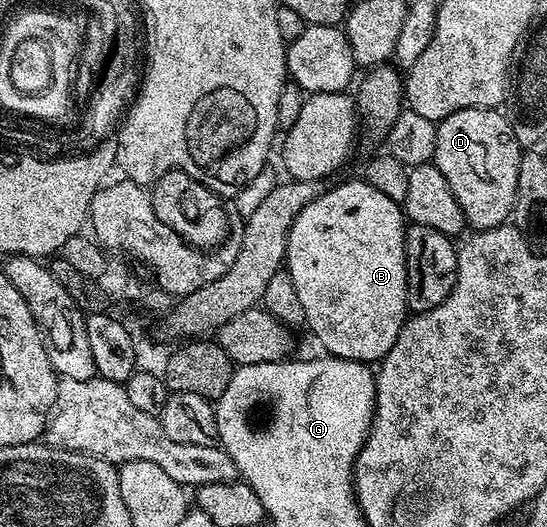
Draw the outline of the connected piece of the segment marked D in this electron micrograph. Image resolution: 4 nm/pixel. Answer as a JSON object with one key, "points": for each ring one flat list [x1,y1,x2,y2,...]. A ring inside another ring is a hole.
{"points":[[491,107,458,109,436,123,432,162,446,177,450,193,464,214,465,224,473,232,494,229,509,222,516,205,518,165,522,148,514,137,507,118]]}

